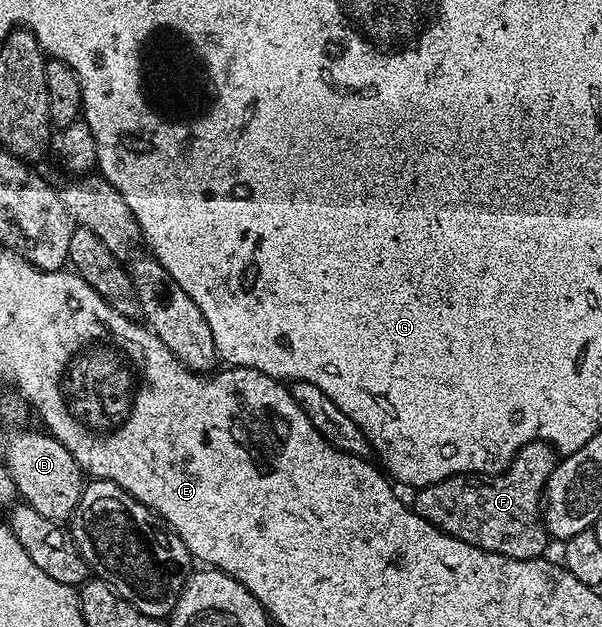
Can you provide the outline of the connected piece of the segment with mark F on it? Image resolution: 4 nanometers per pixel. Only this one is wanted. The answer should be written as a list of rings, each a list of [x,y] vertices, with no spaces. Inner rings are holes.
[[[528,443],[513,458],[507,470],[499,475],[452,475],[429,487],[420,488],[411,499],[411,506],[431,525],[435,525],[445,535],[453,535],[467,545],[475,545],[484,551],[499,553],[508,559],[535,559],[546,554],[545,546],[551,543],[551,536],[543,523],[543,496],[551,473],[557,467],[559,455],[552,446],[543,443]]]

